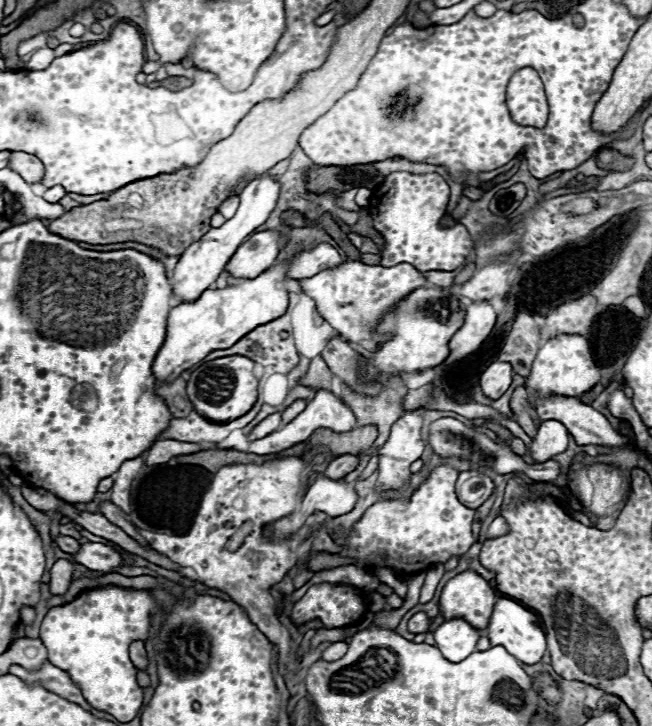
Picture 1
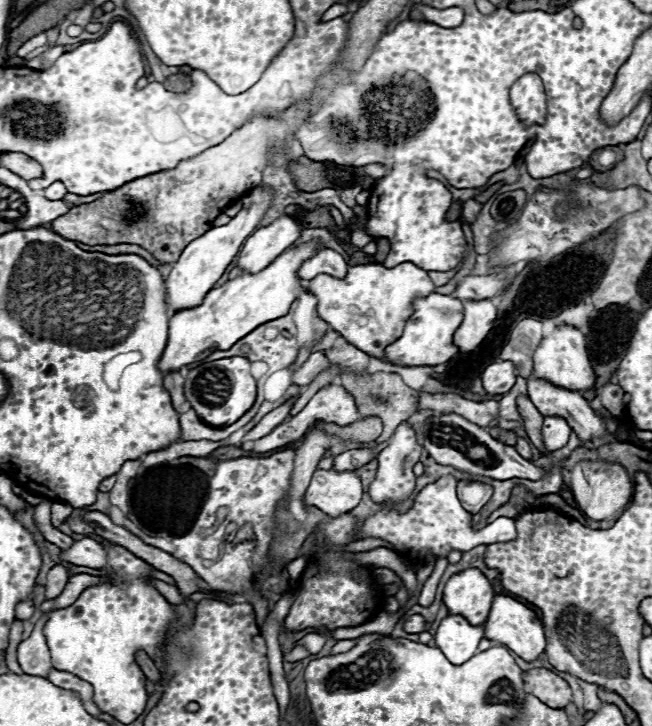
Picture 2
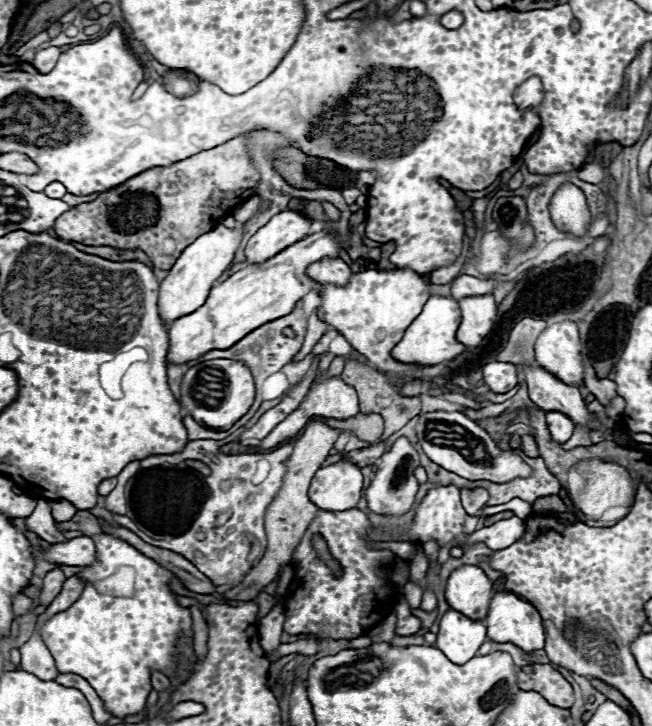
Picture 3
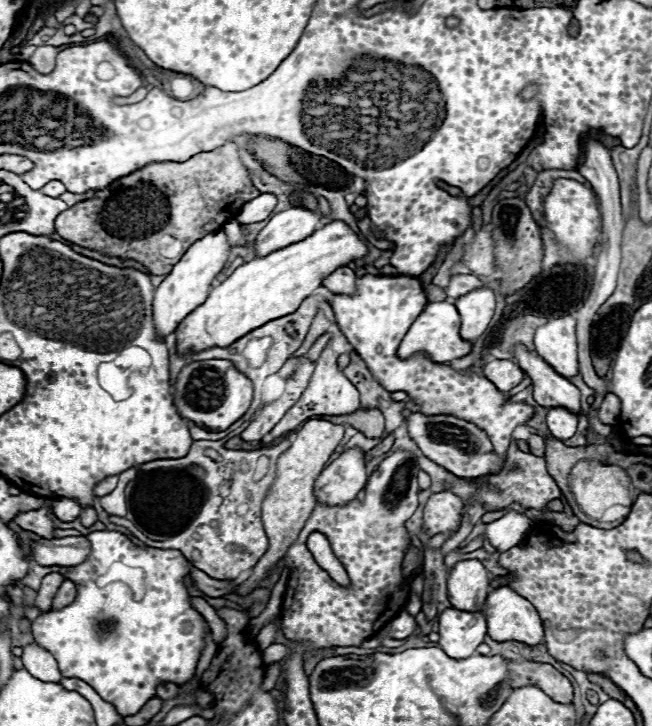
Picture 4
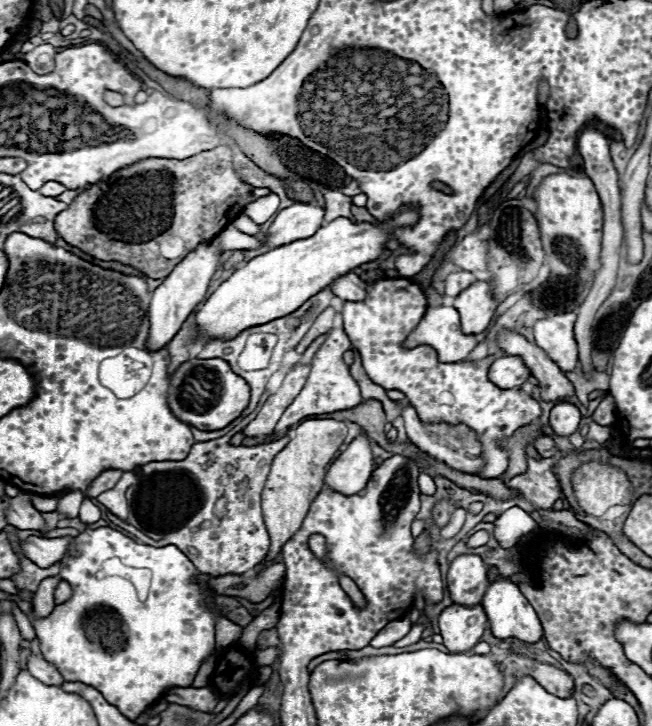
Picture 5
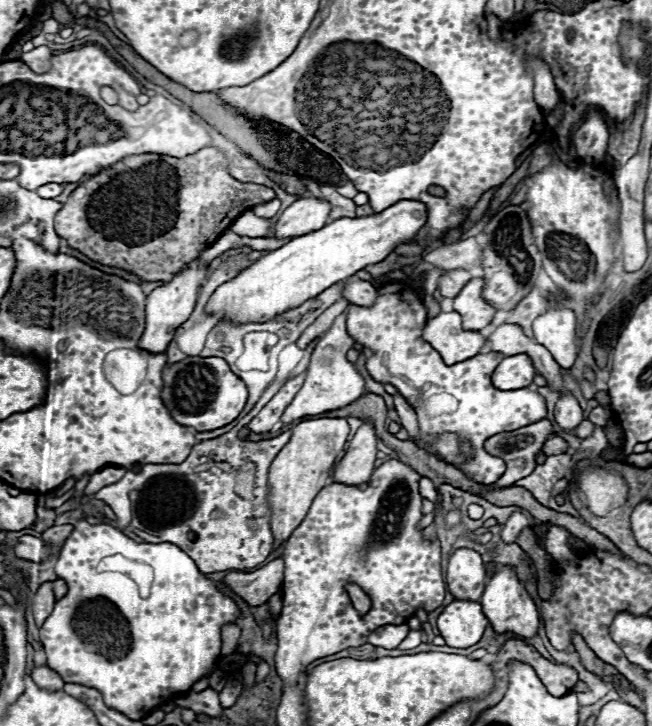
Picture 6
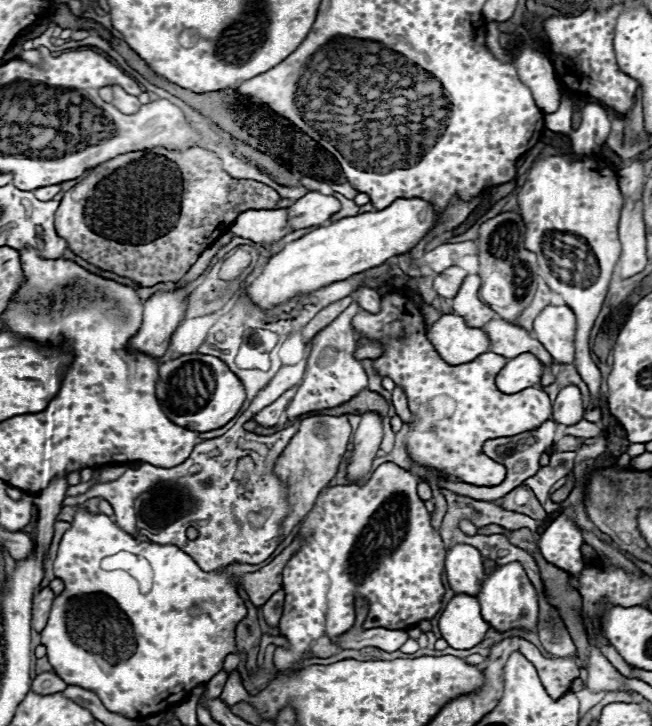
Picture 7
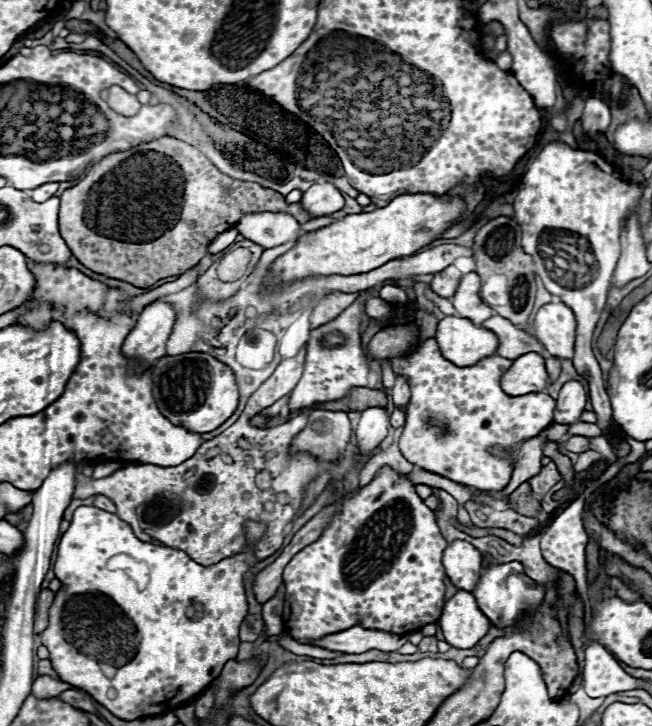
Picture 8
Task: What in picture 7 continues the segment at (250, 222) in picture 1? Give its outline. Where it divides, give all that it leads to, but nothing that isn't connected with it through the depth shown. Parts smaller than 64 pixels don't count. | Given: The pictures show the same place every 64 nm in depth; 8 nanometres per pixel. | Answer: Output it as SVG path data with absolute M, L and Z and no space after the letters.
M186 288L174 292L156 292L144 302L142 326L126 346L130 352L142 352L150 358L164 356L170 336L186 312L184 298L180 300L184 290Z

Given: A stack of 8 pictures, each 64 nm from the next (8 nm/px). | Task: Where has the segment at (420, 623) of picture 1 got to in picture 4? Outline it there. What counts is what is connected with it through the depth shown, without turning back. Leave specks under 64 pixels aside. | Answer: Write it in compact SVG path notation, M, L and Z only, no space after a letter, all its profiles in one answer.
M402 610L390 624L388 624L388 636L394 638L394 640L402 640L402 638L408 638L416 628L416 620L406 612Z

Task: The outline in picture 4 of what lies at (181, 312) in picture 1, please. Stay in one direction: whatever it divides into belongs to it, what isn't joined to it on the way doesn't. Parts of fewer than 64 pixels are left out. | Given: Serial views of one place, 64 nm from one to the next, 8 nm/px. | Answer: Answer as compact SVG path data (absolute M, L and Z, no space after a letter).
M334 220L300 242L238 266L232 276L228 276L210 292L204 304L200 304L180 322L178 330L174 332L178 340L178 352L200 352L212 346L224 348L250 330L264 326L270 320L292 314L304 298L308 298L316 288L322 286L324 278L332 274L332 270L364 258L368 250L368 238L360 238L358 232L352 230L346 222Z

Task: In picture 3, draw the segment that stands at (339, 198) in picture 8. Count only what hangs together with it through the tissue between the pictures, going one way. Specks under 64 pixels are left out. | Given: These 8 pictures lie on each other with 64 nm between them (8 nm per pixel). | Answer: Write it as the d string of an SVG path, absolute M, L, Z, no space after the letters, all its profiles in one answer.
M284 210L272 216L272 220L248 240L246 262L260 264L272 258L272 254L278 254L284 246L292 246L292 242L306 238L310 234L310 226L312 220L294 210Z

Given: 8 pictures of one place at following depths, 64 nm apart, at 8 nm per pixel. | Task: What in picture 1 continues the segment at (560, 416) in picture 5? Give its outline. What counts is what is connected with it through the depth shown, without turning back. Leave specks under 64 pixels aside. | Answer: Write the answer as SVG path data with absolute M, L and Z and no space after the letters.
M548 420L548 422L540 424L538 434L536 434L536 438L532 440L532 446L530 446L530 454L532 454L536 464L542 464L548 458L552 458L554 454L564 452L566 446L568 446L566 426L562 422Z

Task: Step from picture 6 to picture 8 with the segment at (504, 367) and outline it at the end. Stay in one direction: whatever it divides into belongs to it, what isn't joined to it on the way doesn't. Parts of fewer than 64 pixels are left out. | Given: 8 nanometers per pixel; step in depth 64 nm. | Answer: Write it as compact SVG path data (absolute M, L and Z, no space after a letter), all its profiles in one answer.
M536 352L522 354L514 360L512 368L502 376L502 390L510 396L524 396L544 392L550 386L544 358Z

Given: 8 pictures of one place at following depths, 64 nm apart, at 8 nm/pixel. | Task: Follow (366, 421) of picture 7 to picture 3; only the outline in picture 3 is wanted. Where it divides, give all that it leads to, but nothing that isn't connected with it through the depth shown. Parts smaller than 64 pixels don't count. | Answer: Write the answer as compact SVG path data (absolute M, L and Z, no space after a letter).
M340 460L320 468L312 478L308 496L322 510L348 510L354 508L362 496L362 470L350 460Z

